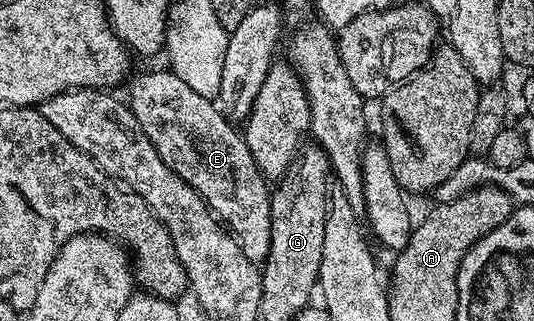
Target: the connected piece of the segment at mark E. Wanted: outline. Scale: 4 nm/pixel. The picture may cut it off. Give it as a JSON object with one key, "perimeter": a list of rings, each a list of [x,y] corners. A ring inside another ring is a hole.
{"perimeter":[[[139,73],[134,77],[135,74],[129,81],[129,108],[137,123],[141,123],[141,131],[149,135],[157,155],[198,191],[211,212],[225,223],[237,247],[245,251],[245,259],[266,261],[271,242],[269,185],[259,172],[242,132],[223,117],[212,98],[197,95],[175,73]]]}

